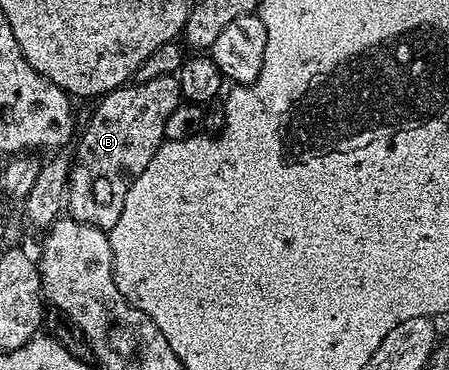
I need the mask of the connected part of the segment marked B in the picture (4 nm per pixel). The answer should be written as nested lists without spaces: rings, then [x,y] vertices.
[[[175,74],[157,76],[157,80],[132,81],[98,99],[99,107],[92,112],[83,135],[82,130],[78,135],[79,147],[73,150],[65,199],[65,210],[70,217],[98,230],[110,232],[114,228],[117,220],[121,220],[121,208],[125,208],[125,196],[133,180],[149,168],[149,160],[153,160],[157,148],[163,145],[165,120],[169,120],[169,112],[180,101]]]

